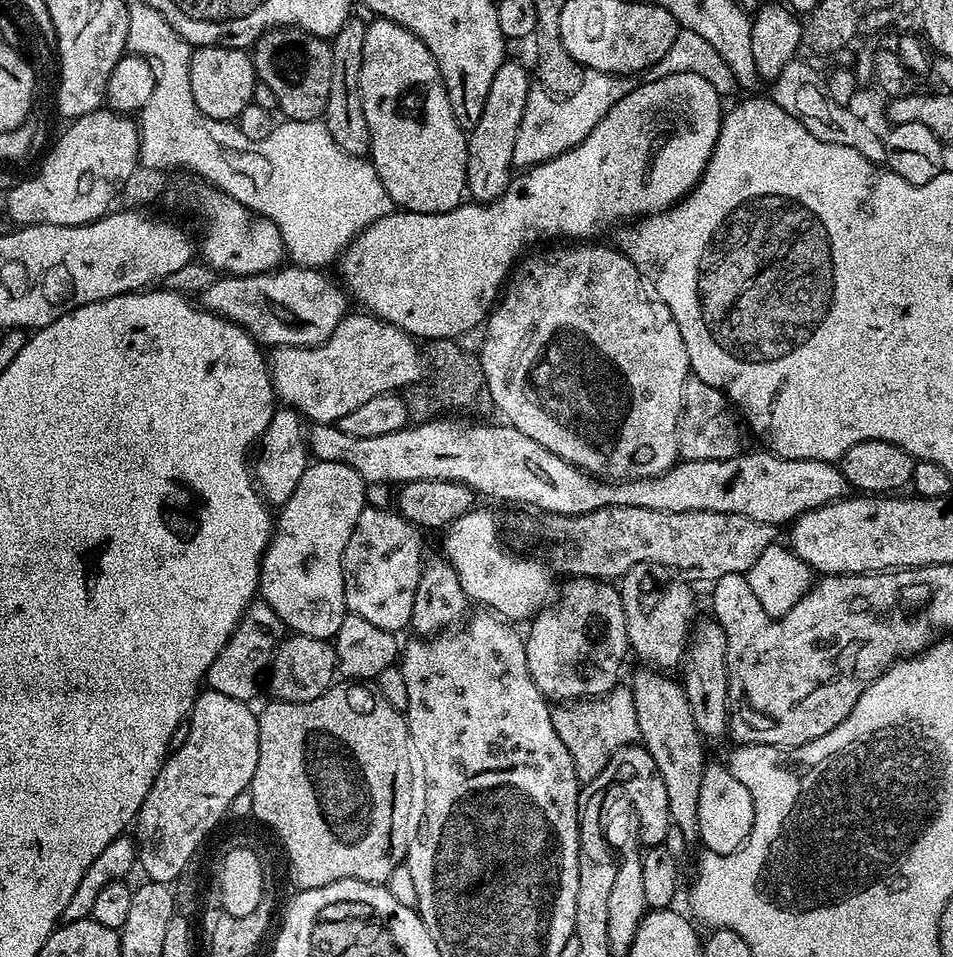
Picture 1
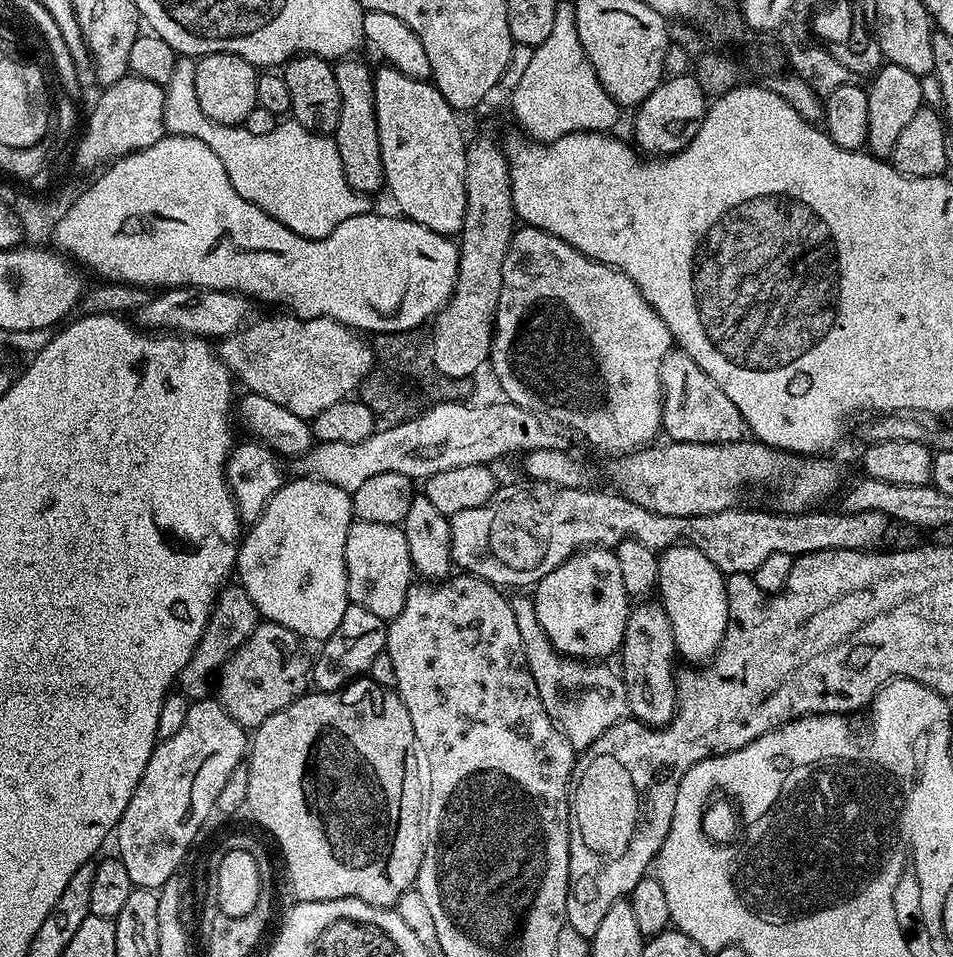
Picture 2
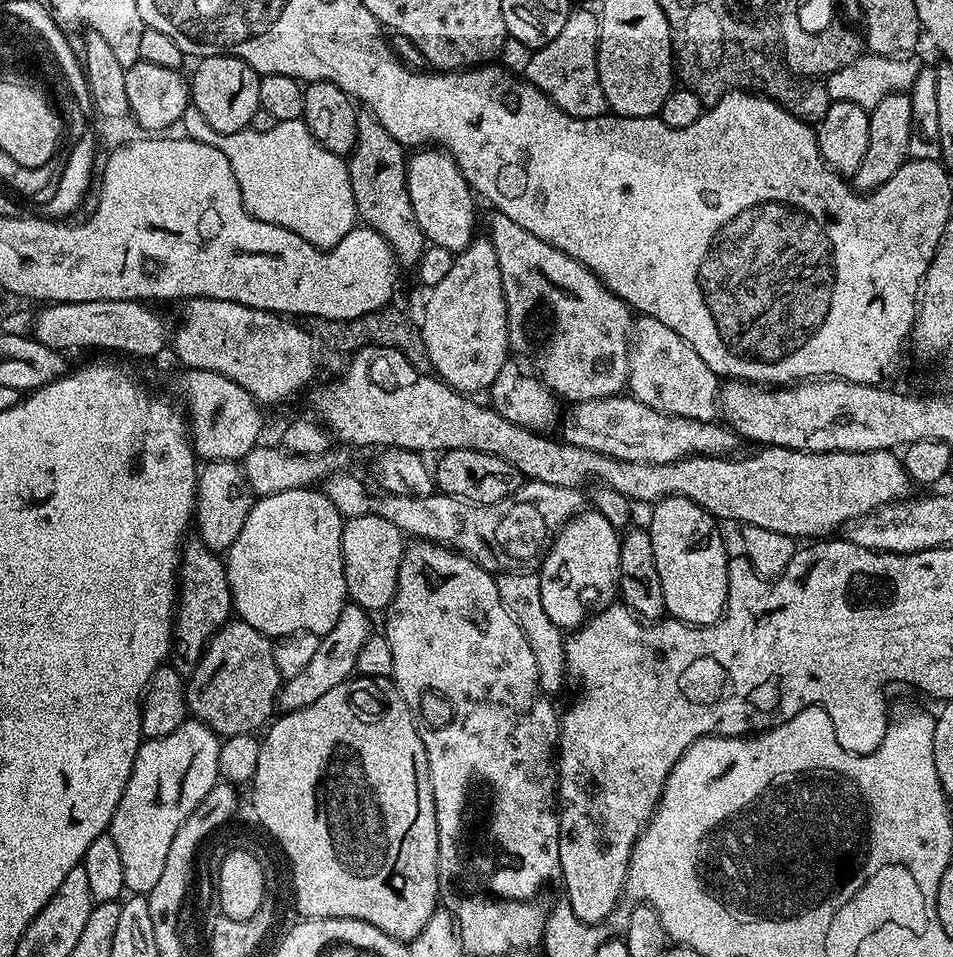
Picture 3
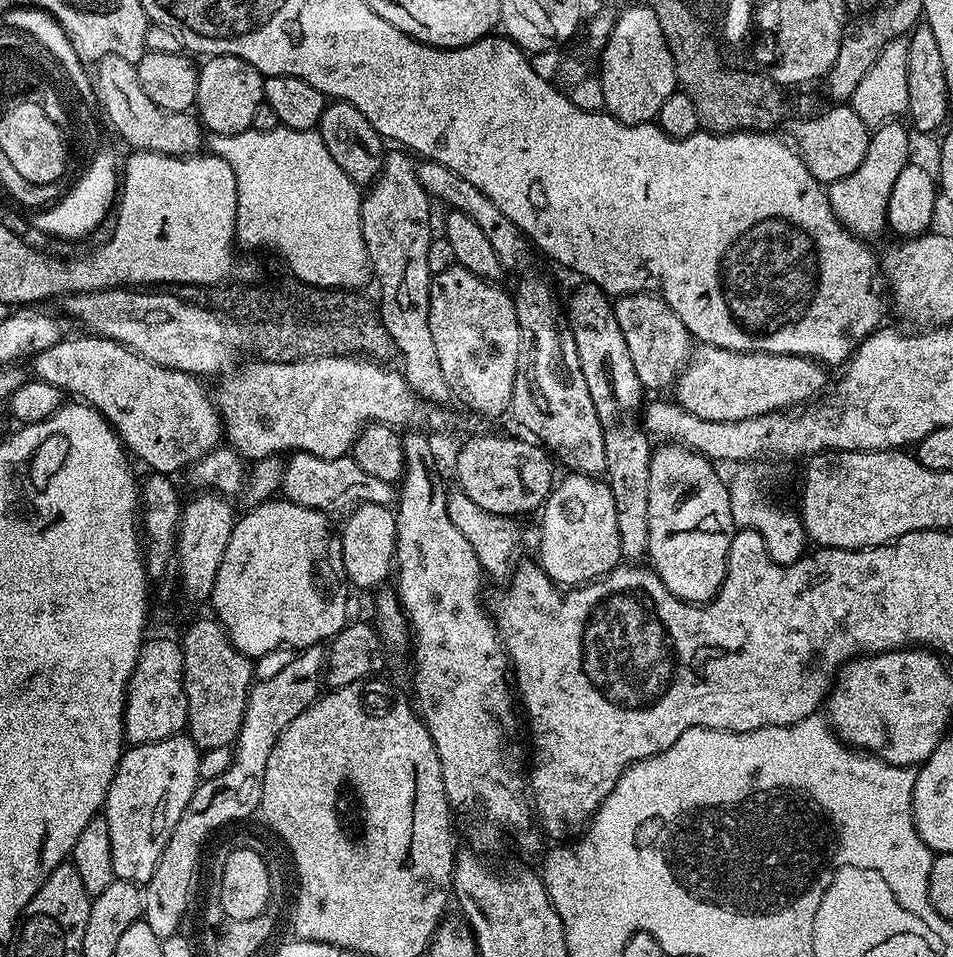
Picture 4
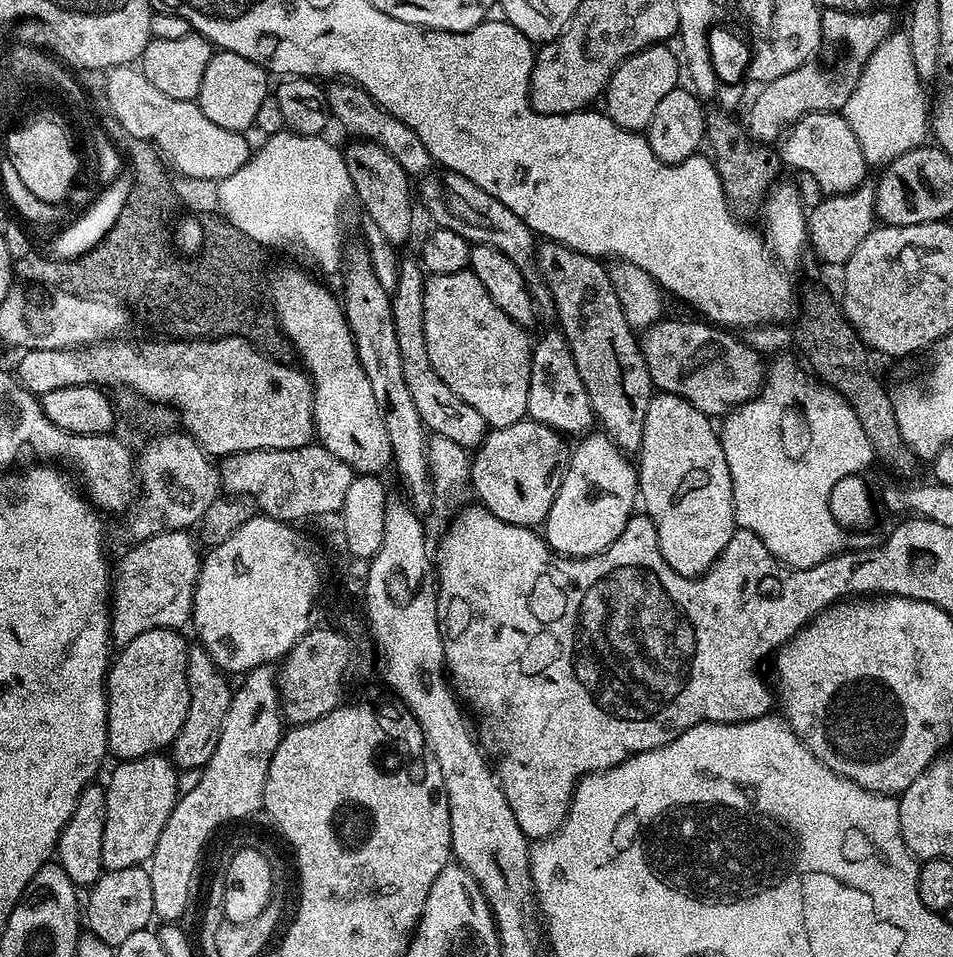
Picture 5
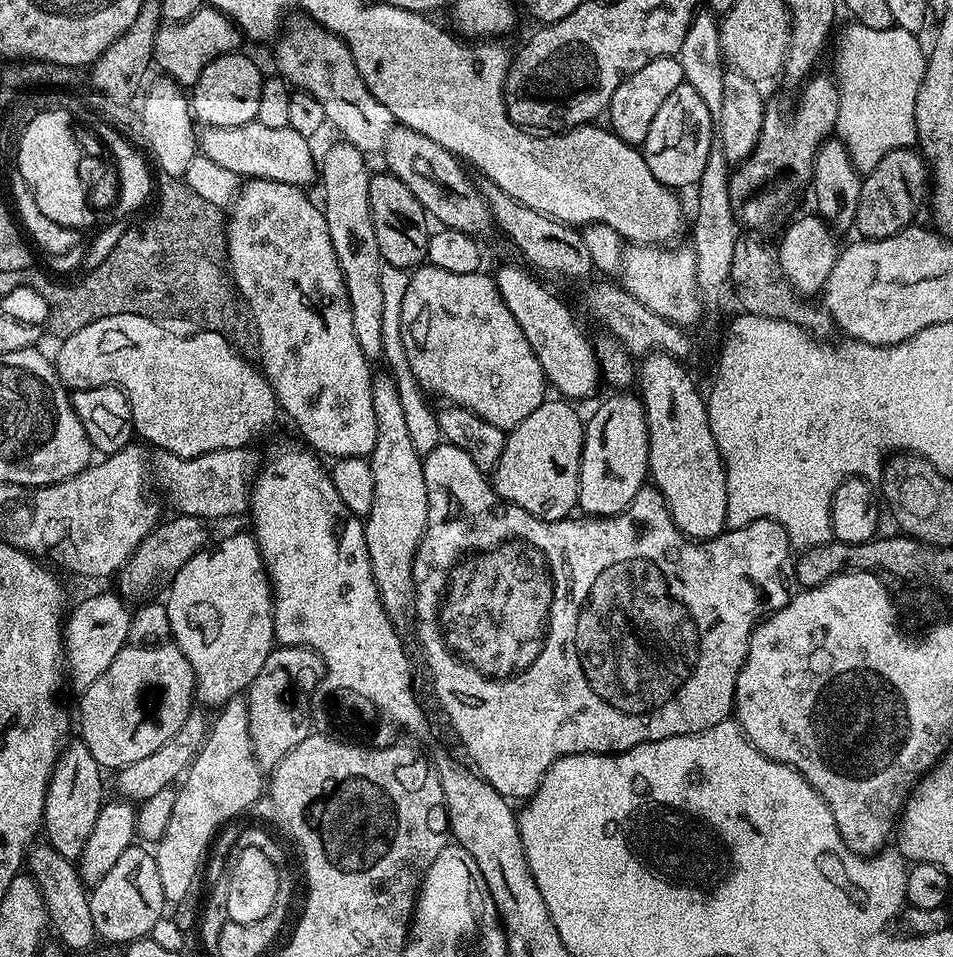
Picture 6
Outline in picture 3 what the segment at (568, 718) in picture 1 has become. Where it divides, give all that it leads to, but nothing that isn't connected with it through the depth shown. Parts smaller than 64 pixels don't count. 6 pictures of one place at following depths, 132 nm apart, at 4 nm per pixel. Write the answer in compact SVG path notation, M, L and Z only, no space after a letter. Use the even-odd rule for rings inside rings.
M531 571L506 572L496 576L498 598L502 598L502 606L506 606L510 618L522 626L522 634L526 634L526 642L530 642L530 650L534 650L534 662L538 662L540 687L545 693L553 694L566 681L566 665L564 663L564 641L561 629L542 610L542 586L539 575Z

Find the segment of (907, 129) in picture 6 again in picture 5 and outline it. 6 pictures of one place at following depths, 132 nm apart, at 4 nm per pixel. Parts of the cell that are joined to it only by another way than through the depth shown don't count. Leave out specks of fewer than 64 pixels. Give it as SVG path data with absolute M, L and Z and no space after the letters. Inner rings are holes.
M893 31L870 54L858 86L842 110L869 166L887 166L894 158L921 147L927 141L924 139L929 139L930 100L924 97L923 87L918 70L914 70L907 31Z

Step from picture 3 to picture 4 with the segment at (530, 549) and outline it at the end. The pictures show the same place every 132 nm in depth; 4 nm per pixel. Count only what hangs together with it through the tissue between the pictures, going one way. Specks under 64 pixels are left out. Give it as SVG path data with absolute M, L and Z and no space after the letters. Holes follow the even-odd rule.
M293 451L283 463L284 477L280 484L283 499L298 506L313 508L325 514L348 514L359 504L388 506L393 503L393 485L382 482L382 478L374 478L374 474L366 474L366 470L362 470L362 466L358 466L358 462L351 455L318 458L309 452Z

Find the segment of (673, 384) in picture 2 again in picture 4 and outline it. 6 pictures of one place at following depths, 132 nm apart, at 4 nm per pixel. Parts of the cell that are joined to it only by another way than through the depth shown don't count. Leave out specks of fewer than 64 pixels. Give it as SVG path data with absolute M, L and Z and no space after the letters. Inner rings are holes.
M635 292L619 297L612 304L612 316L622 330L630 362L634 362L634 374L638 374L641 386L645 390L664 388L667 384L669 387L684 367L690 352L690 337L678 314L674 314L659 295Z

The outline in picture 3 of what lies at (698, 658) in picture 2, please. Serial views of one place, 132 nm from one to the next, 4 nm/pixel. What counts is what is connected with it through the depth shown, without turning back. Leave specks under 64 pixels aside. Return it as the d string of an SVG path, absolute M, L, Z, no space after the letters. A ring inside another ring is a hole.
M667 496L665 500L655 501L652 521L646 524L650 542L654 546L654 562L658 562L658 578L662 578L662 598L665 613L671 619L684 624L703 626L714 624L724 615L728 606L728 565L730 552L724 549L720 537L718 521L702 506L690 502L685 496Z

